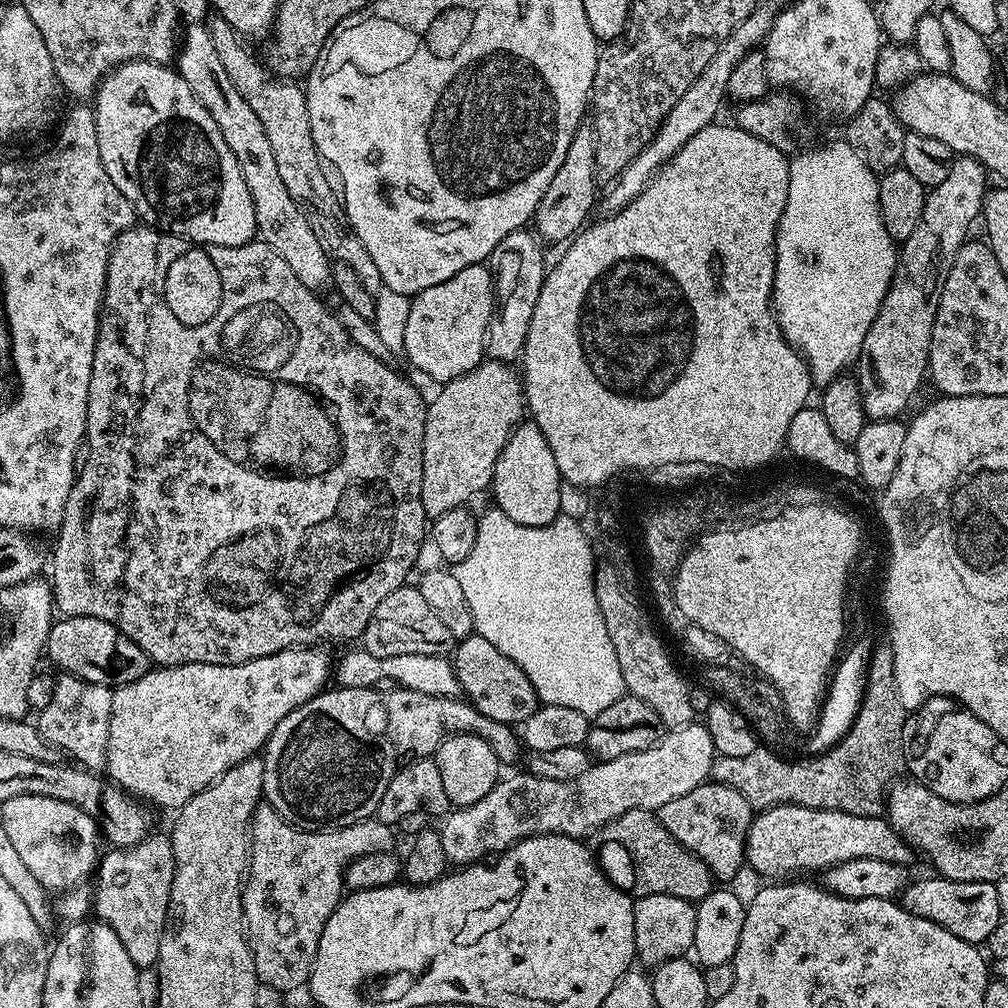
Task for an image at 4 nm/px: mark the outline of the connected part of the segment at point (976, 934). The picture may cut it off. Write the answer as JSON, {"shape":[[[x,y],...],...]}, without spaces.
{"shape":[[[932,874],[929,880],[915,880],[905,884],[898,903],[910,914],[926,918],[926,922],[934,922],[942,926],[942,930],[950,930],[954,938],[962,938],[977,946],[983,945],[1001,922],[998,890],[991,880],[962,882],[947,880],[939,874]]]}

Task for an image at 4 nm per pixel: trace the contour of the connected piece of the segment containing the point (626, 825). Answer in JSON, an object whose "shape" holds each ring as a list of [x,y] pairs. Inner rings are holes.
{"shape":[[[630,810],[619,816],[617,820],[612,820],[599,829],[599,836],[598,859],[601,870],[608,875],[611,884],[618,886],[633,898],[649,896],[650,894],[670,894],[674,898],[699,902],[702,898],[706,898],[706,894],[714,891],[714,877],[706,866],[706,862],[702,862],[697,856],[687,852],[670,834],[670,830],[666,830],[666,826],[662,826],[660,817],[656,812]]]}

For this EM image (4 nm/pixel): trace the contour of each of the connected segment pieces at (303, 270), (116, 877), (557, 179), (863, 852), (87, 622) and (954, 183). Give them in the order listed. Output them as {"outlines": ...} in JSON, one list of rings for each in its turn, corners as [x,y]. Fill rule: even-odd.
{"outlines":[[[[200,22],[189,23],[187,27],[182,32],[175,67],[180,76],[186,78],[186,86],[194,90],[198,102],[210,110],[210,118],[218,122],[218,130],[222,130],[222,138],[226,138],[226,146],[230,146],[230,154],[238,158],[242,178],[246,178],[250,198],[254,198],[254,218],[259,239],[282,254],[286,266],[298,274],[298,282],[302,282],[302,286],[313,290],[329,287],[332,278],[330,257],[326,250],[322,250],[322,242],[318,242],[306,214],[302,214],[294,198],[290,198],[290,190],[286,190],[282,183],[278,162],[274,159],[274,150],[270,147],[270,138],[266,138],[262,121],[258,114],[254,114],[254,110],[250,110],[246,98],[234,90],[234,82],[230,82],[230,74],[226,74],[218,59],[218,50],[214,50],[214,42],[207,27]]],[[[152,834],[132,848],[112,848],[105,851],[94,873],[95,880],[96,889],[92,892],[95,919],[102,924],[108,924],[110,930],[114,930],[118,938],[122,938],[122,946],[126,946],[130,962],[134,962],[141,970],[151,969],[158,958],[158,942],[162,942],[164,937],[164,925],[168,923],[170,886],[174,882],[174,850],[171,839],[167,835]]],[[[581,126],[574,134],[574,142],[570,142],[570,150],[566,150],[566,158],[562,158],[562,166],[550,178],[550,186],[542,194],[542,202],[538,202],[534,217],[534,231],[541,241],[556,244],[559,240],[568,242],[573,239],[589,223],[588,215],[592,207],[597,207],[598,192],[596,187],[596,163],[594,162],[594,146],[596,133],[591,127]]],[[[780,804],[759,811],[748,828],[745,861],[770,880],[785,879],[798,870],[825,871],[853,858],[877,858],[909,865],[913,849],[893,830],[885,817],[854,815],[825,808]]],[[[70,616],[55,621],[48,635],[46,645],[47,659],[52,659],[64,674],[71,674],[79,680],[91,684],[101,684],[107,688],[117,688],[130,682],[138,682],[150,671],[148,655],[122,630],[102,622],[102,618],[89,616]]],[[[956,156],[950,166],[950,174],[946,174],[943,182],[938,182],[925,195],[922,206],[922,218],[918,218],[918,226],[910,233],[898,248],[896,258],[896,272],[892,275],[892,285],[884,299],[884,305],[880,307],[878,314],[866,338],[862,342],[862,350],[858,361],[858,367],[854,375],[860,386],[862,402],[864,403],[864,415],[868,420],[894,420],[903,417],[908,403],[916,396],[920,383],[925,383],[928,371],[928,351],[932,345],[934,334],[934,318],[938,314],[938,302],[940,291],[944,285],[946,274],[950,266],[954,266],[954,258],[958,250],[969,239],[968,231],[972,223],[981,219],[984,210],[984,198],[989,191],[990,173],[983,168],[974,158],[969,156]]]]}

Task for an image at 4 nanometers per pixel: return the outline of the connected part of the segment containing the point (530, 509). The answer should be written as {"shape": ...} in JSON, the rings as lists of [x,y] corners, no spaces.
{"shape":[[[531,422],[517,424],[512,429],[492,475],[490,492],[496,495],[495,507],[501,508],[511,520],[522,526],[541,528],[561,515],[560,484],[558,462],[554,462],[554,454],[546,438],[542,438],[542,430],[538,430],[538,426]]]}

